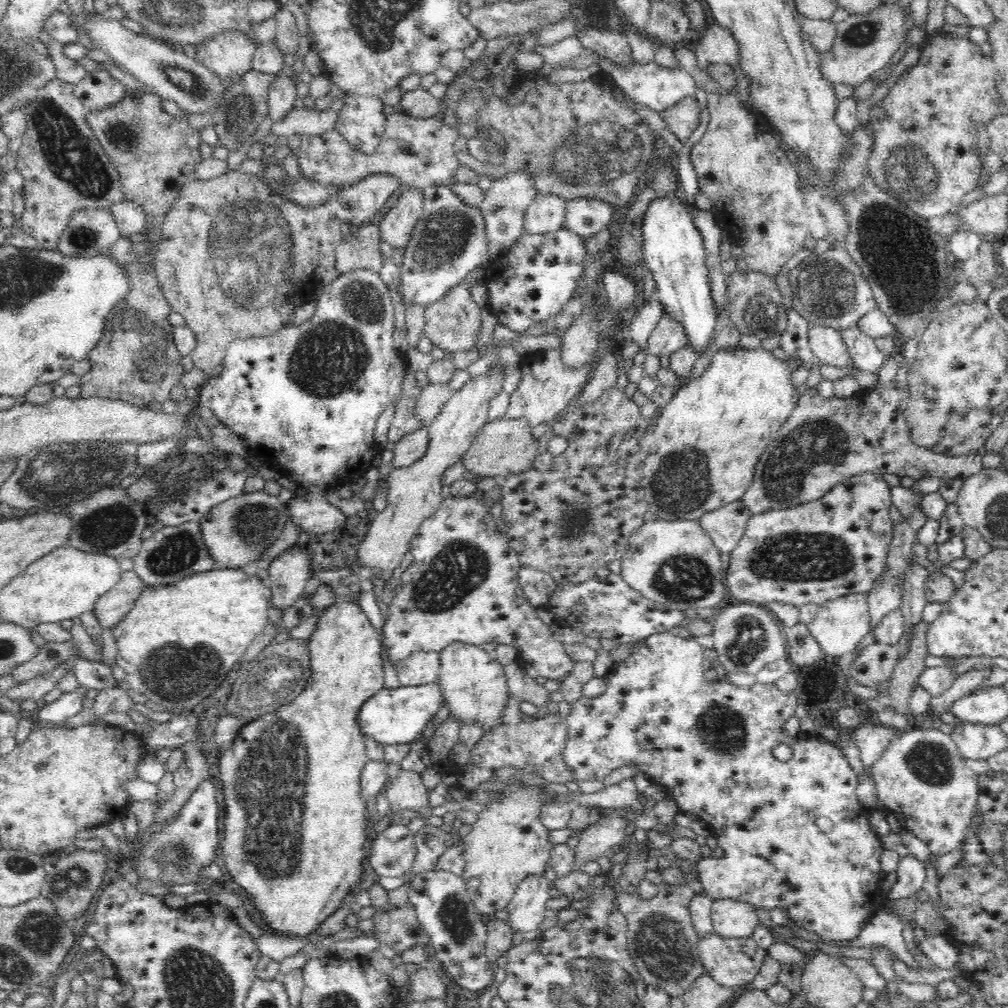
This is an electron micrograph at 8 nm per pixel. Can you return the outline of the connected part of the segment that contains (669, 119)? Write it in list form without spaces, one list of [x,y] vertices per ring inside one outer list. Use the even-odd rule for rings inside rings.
[[[695,95],[684,96],[664,114],[664,121],[680,141],[686,142],[698,128],[702,116],[700,106]]]

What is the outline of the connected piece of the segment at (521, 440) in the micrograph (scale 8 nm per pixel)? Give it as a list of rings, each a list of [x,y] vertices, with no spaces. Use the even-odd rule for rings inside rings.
[[[501,417],[484,424],[480,434],[473,438],[468,450],[460,458],[465,470],[478,478],[492,476],[500,481],[528,470],[534,464],[539,450],[539,439],[532,434],[532,427],[526,417],[512,420]]]

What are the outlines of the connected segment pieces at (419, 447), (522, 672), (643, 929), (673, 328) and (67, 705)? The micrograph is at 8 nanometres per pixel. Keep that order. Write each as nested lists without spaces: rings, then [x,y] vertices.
[[[418,427],[396,441],[392,467],[409,467],[422,458],[430,446],[430,427]]]
[[[513,661],[503,668],[509,694],[524,702],[532,702],[538,706],[546,705],[550,692],[544,685],[538,684],[534,678],[528,676],[525,665],[519,661]]]
[[[658,885],[658,896],[650,902],[640,900],[637,893],[620,892],[620,909],[627,918],[627,949],[633,963],[647,985],[662,989],[668,996],[682,996],[686,989],[705,973],[700,962],[690,906],[696,892],[689,885]]]
[[[663,314],[656,325],[655,330],[650,334],[648,340],[649,352],[654,356],[670,356],[676,350],[686,347],[684,331],[681,326]]]
[[[79,684],[70,692],[63,692],[61,697],[52,703],[40,704],[37,711],[35,711],[36,719],[62,724],[64,720],[84,710],[82,702],[86,698],[88,689],[86,685]]]

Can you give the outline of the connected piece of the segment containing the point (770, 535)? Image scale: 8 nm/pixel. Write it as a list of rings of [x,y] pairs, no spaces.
[[[862,473],[846,477],[844,480],[837,482],[826,494],[820,498],[796,503],[793,507],[772,507],[752,515],[748,522],[748,527],[740,545],[731,553],[731,561],[728,569],[726,582],[730,588],[730,596],[734,597],[741,603],[747,603],[756,607],[763,607],[770,602],[788,604],[800,609],[805,605],[823,606],[828,602],[839,600],[851,595],[860,595],[862,597],[872,593],[876,586],[880,584],[888,565],[889,550],[893,542],[893,522],[888,516],[890,506],[893,502],[891,499],[892,488],[886,483],[886,480],[880,473]]]

